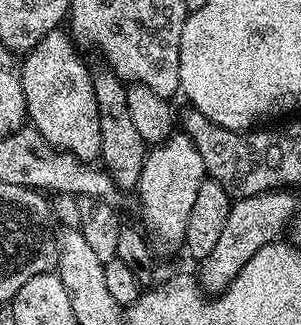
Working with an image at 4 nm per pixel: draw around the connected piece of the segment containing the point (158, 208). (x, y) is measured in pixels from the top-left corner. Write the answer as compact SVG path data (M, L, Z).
M185 133L169 135L163 143L147 150L144 169L140 169L136 196L138 195L138 203L142 206L141 226L155 244L158 242L162 247L174 247L185 240L192 204L195 203L196 193L205 178L207 174L204 161L200 161L196 145Z

